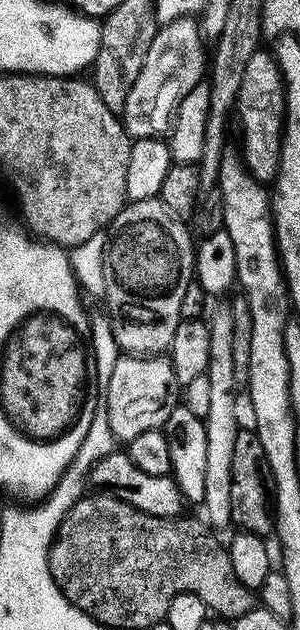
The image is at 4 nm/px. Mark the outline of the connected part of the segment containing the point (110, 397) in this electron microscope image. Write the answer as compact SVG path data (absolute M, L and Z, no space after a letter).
M119 356L104 395L107 420L117 441L128 444L140 432L162 428L180 402L180 387L166 356Z

